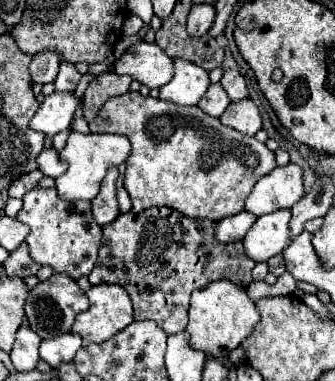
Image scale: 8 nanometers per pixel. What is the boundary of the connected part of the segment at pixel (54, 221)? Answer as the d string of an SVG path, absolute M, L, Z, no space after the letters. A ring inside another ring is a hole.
M55 188L31 190L27 196L23 196L23 210L19 212L17 220L29 226L25 242L29 244L29 256L37 264L51 266L55 272L69 274L73 280L89 276L97 262L97 250L101 242L101 228L91 216L89 202L79 200L77 204L67 204L59 200Z

